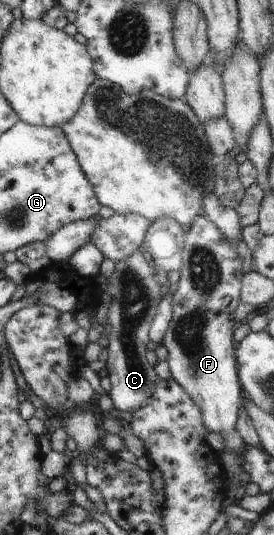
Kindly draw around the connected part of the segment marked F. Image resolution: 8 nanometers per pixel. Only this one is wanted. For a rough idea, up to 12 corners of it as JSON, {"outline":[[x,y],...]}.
{"outline":[[206,215],[186,231],[171,378],[201,408],[235,500],[245,486],[237,430],[237,322],[246,274]]}

